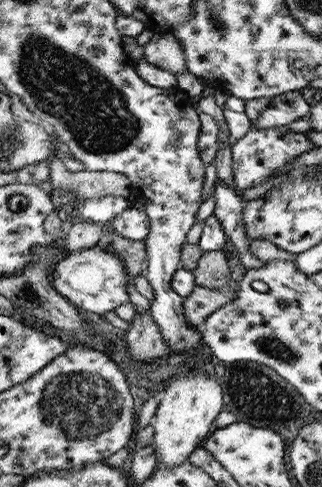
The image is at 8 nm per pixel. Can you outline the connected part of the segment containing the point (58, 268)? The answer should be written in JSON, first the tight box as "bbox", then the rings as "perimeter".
{"bbox":[52,245,131,314],"perimeter":[[[100,245],[84,251],[67,252],[52,269],[53,284],[64,294],[66,299],[79,308],[95,314],[114,312],[118,307],[129,302],[126,285],[131,279],[117,253],[110,253]]]}

